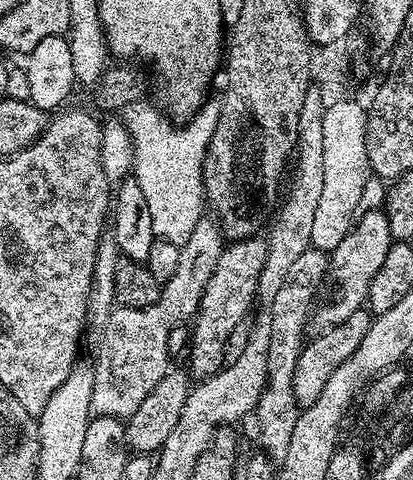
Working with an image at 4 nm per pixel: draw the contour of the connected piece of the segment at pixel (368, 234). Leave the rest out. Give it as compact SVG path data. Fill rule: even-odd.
M386 211L364 212L356 219L351 226L351 232L341 238L341 246L337 246L335 251L330 253L329 276L331 280L335 279L335 297L328 304L319 304L314 309L314 322L316 320L319 326L340 324L342 320L349 318L349 314L366 305L373 278L377 278L377 270L381 270L385 254L389 254L392 243Z

